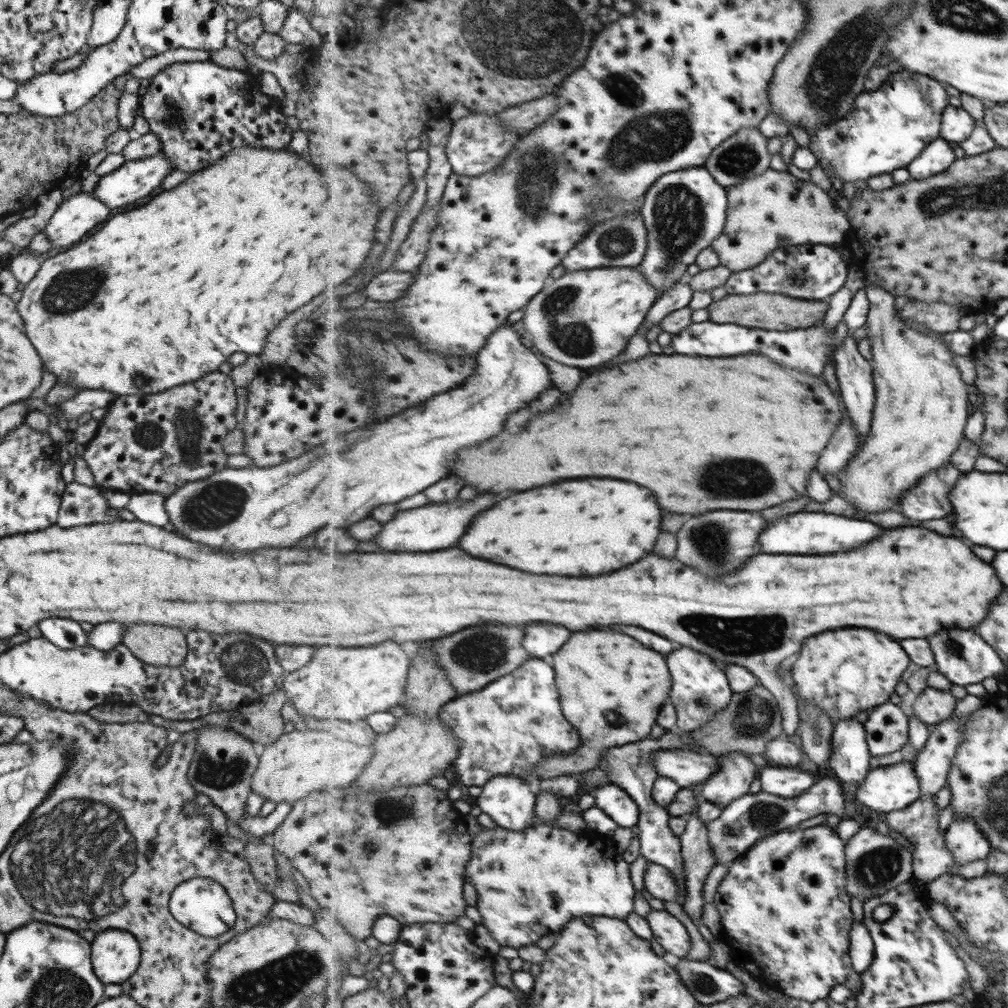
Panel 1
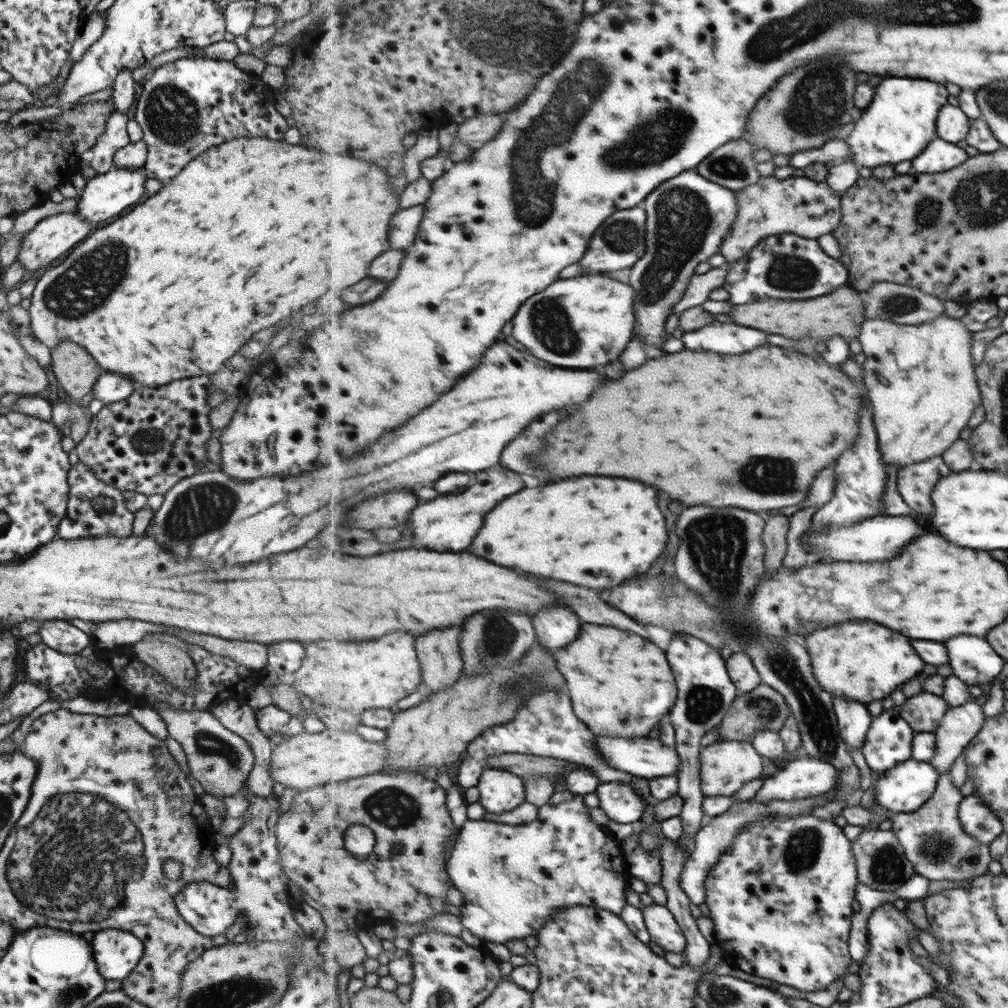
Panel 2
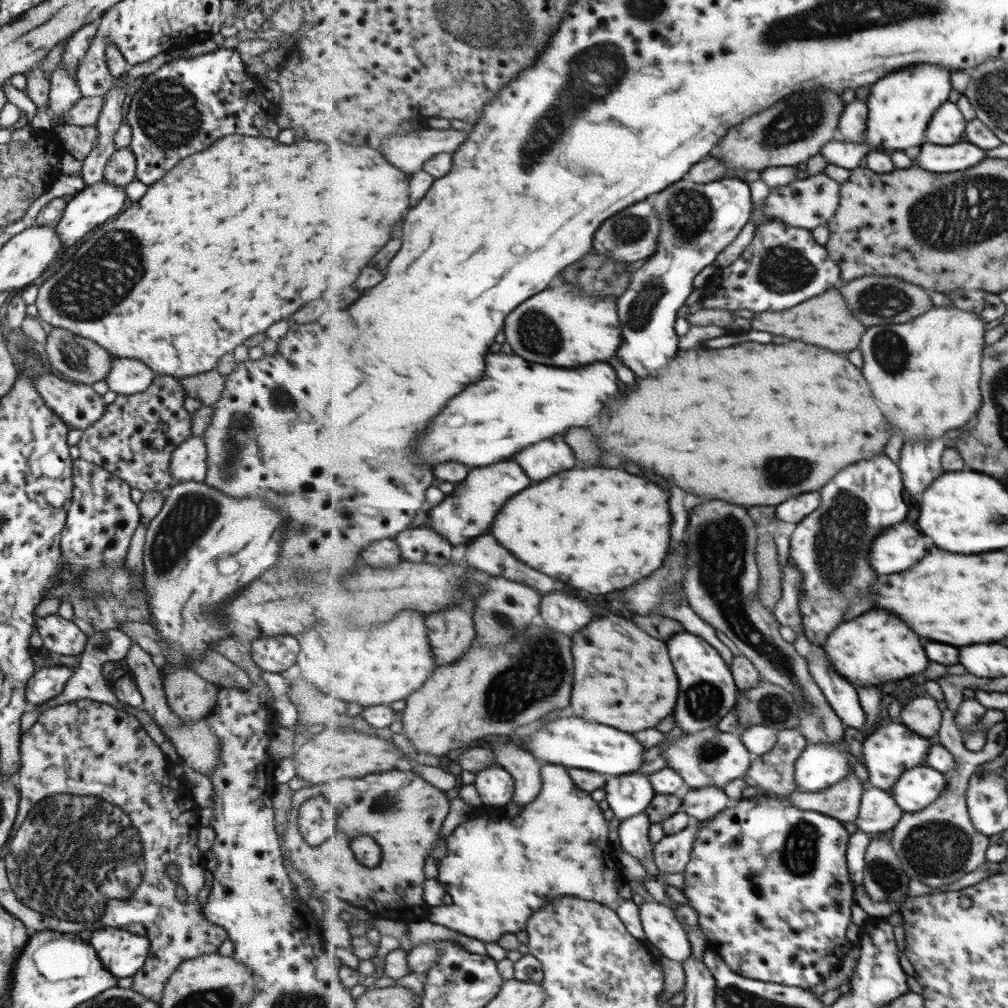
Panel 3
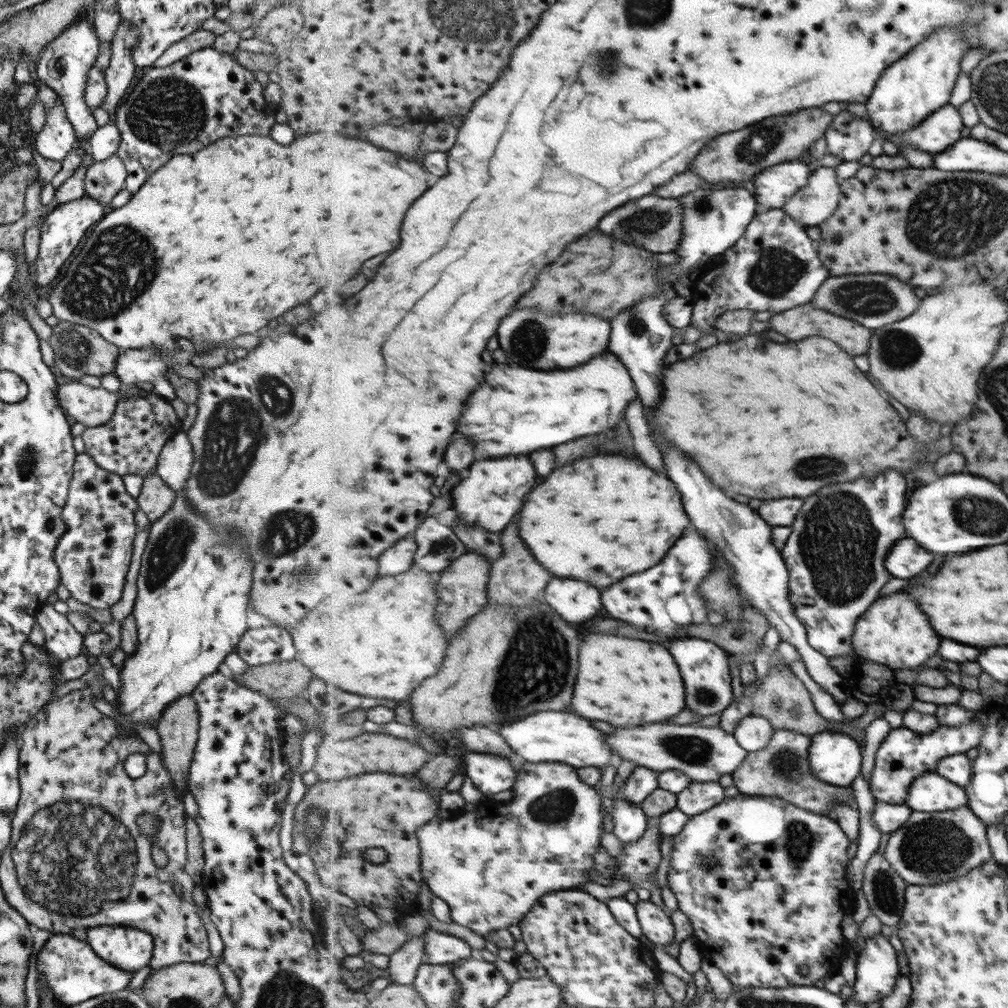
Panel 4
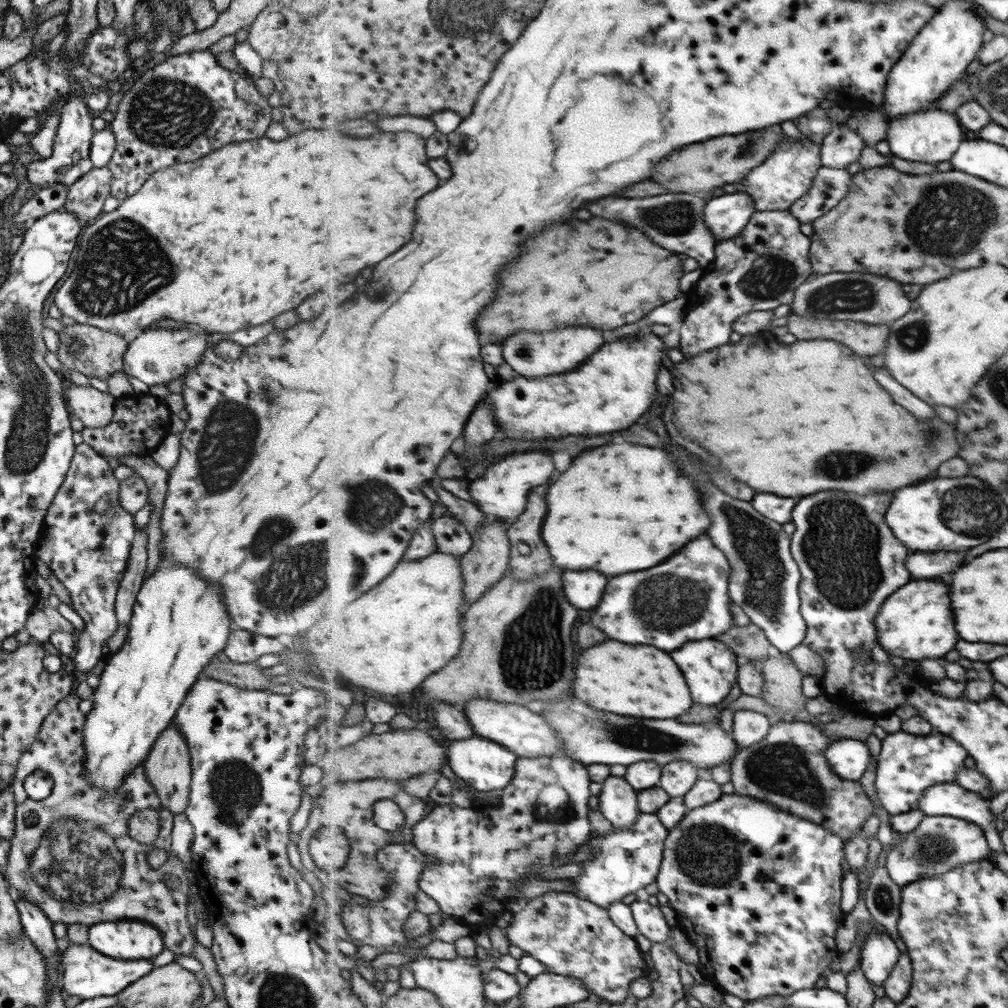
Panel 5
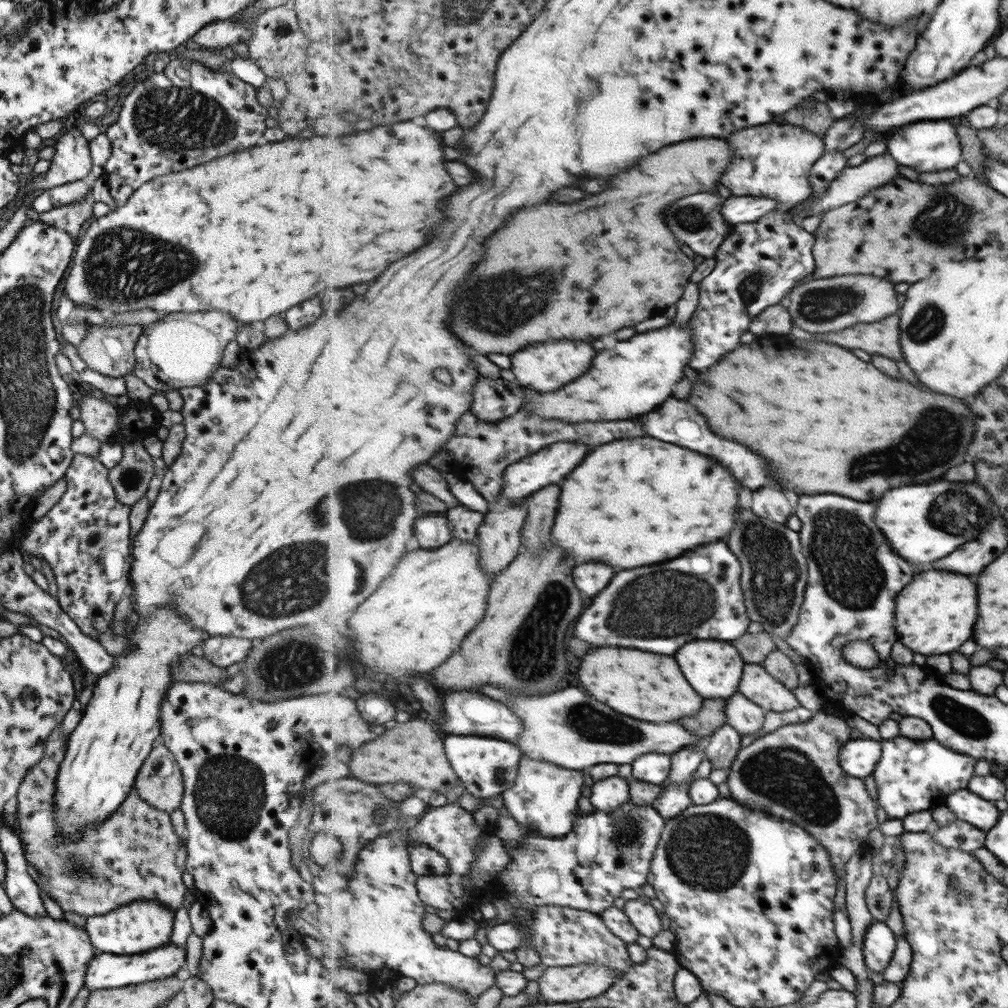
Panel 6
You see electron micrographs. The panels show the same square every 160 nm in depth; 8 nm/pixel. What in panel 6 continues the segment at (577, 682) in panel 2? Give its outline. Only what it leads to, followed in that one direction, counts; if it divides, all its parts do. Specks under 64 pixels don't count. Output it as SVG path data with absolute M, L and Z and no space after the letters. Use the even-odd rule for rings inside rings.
M597 648L591 654L583 658L581 670L579 670L581 682L587 690L591 690L591 696L599 698L601 702L607 702L611 708L619 710L621 714L627 714L631 718L647 720L647 722L675 722L685 716L693 716L703 706L703 696L695 692L695 688L687 682L683 676L677 660L673 656L663 654L651 654L643 650L627 650L627 648Z

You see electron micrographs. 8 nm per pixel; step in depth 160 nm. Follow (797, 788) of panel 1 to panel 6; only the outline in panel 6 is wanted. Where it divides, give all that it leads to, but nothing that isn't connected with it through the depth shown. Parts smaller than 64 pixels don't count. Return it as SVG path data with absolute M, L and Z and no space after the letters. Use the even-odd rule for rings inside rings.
M869 738L853 739L843 747L839 760L847 774L863 779L875 773L882 753L882 741Z

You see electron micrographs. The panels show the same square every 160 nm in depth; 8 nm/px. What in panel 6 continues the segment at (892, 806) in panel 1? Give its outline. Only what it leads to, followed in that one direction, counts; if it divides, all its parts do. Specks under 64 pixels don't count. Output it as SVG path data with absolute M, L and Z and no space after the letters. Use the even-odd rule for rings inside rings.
M969 789L956 790L943 800L943 806L951 808L955 816L973 826L989 832L1001 817L991 801L981 798Z

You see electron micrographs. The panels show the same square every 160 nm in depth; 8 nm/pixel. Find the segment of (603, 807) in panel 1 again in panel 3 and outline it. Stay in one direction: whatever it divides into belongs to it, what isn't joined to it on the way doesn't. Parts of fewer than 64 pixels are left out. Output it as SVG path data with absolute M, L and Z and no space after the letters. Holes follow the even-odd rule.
M642 773L611 777L605 788L605 800L610 806L608 813L619 821L646 813L656 795L651 780Z

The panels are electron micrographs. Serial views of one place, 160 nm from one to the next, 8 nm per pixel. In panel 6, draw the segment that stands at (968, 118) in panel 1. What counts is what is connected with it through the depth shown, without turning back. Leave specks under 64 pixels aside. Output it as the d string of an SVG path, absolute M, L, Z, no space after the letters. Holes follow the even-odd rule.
M937 120L937 122L914 122L906 124L893 131L888 141L888 153L903 166L908 166L917 172L939 172L955 168L961 162L963 155L961 142L957 136L954 124Z

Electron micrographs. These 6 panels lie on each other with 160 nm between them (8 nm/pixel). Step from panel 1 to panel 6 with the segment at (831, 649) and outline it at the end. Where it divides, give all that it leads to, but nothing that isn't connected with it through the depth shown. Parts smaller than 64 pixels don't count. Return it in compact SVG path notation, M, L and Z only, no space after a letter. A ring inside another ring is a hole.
M929 570L915 576L915 582L899 593L896 627L899 638L915 653L949 654L959 650L971 636L979 618L977 582L965 574Z

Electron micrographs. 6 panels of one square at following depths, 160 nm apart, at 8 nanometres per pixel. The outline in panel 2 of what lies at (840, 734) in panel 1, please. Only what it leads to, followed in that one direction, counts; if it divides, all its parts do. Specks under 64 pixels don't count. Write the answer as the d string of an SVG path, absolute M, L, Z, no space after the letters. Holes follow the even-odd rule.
M838 696L834 698L834 709L838 715L842 738L846 740L849 752L853 749L863 752L864 740L874 719L867 710L867 703L853 700L848 696Z

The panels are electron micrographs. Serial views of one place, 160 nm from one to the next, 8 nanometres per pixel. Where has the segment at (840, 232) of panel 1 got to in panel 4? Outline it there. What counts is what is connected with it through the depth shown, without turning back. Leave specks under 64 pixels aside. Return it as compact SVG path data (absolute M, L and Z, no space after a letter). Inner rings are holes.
M819 167L809 182L786 201L783 209L806 227L819 227L838 209L842 197L841 181L836 168Z

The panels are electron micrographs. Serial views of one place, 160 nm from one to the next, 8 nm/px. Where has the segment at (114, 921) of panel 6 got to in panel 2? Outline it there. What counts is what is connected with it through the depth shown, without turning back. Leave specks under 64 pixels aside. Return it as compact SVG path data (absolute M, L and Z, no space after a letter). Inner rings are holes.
M124 930L94 932L90 945L98 973L107 980L129 976L143 954L143 943Z

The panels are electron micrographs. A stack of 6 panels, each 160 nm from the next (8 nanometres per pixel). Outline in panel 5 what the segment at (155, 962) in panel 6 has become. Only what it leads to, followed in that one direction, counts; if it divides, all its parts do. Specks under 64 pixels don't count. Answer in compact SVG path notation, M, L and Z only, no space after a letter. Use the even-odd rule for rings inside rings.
M65 942L59 955L61 973L59 974L59 987L79 1000L87 1000L99 996L114 996L121 989L129 986L135 980L145 976L151 969L152 959L147 960L119 960L97 953L87 943L76 945Z

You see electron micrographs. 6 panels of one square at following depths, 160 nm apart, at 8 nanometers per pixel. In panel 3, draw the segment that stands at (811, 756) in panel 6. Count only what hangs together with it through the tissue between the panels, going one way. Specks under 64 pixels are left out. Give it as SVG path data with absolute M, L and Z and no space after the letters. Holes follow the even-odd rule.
M799 728L778 731L777 746L771 752L762 755L751 753L753 760L743 780L748 786L758 786L781 796L799 791L795 766L807 746L807 738Z

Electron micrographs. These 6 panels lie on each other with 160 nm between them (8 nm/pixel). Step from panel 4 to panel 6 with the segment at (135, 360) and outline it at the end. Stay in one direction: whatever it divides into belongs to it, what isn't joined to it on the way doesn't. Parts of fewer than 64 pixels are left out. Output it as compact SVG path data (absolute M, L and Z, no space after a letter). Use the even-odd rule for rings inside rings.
M222 310L169 313L141 328L133 349L135 364L131 373L156 392L205 384L219 366L223 348L235 339L240 328L239 322Z

